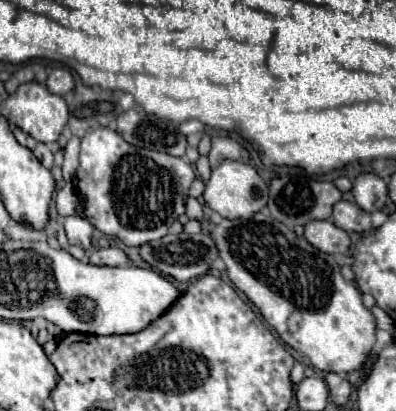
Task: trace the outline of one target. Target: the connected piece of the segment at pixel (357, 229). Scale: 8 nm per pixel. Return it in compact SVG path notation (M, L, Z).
M338 201L334 205L334 225L344 229L346 233L358 233L358 235L372 231L370 215L350 201Z

